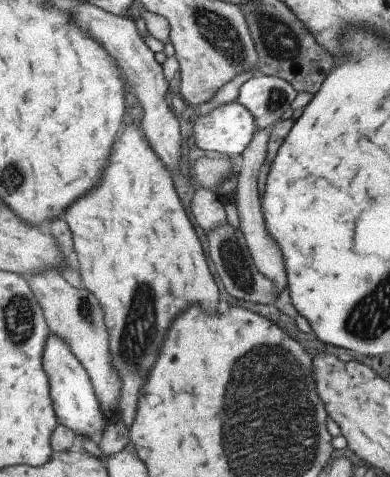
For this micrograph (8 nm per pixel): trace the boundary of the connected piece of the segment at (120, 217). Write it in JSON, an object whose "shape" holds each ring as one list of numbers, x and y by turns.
{"shape":[[127,124,120,131,119,139,113,140,109,148,111,156,109,166,103,172,103,182,93,192,77,198,67,210,63,210,61,217,70,231,75,265,83,280,83,289,91,292,101,306,103,324,109,338,111,366,123,380,115,417,125,426,131,427,139,390,147,378,147,372,151,370,151,364,157,358,155,354,163,344,169,324,175,316,193,304,197,304,207,314,215,314,219,294,197,234,173,188,170,172,147,144,139,126]]}

